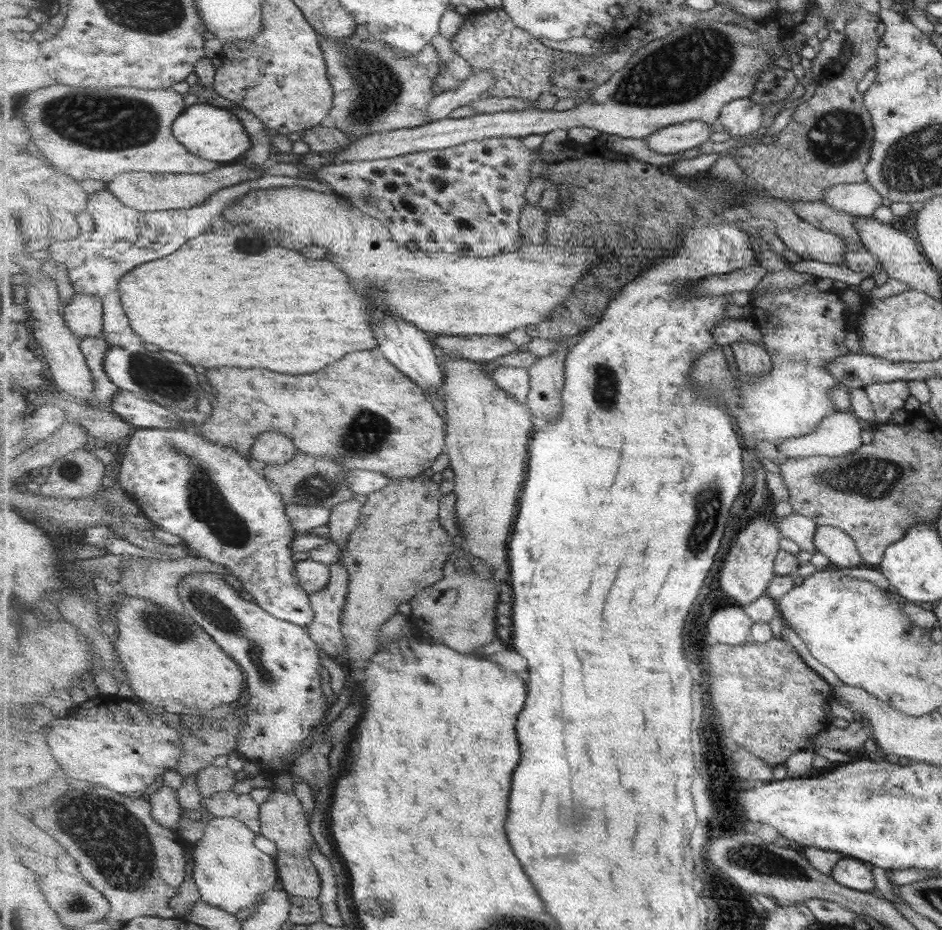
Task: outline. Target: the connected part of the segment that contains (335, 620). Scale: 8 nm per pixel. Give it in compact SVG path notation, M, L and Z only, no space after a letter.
M343 562L331 563L328 567L331 571L329 584L321 592L310 595L315 618L306 629L319 648L336 658L337 654L346 653L342 616L348 601L350 572Z

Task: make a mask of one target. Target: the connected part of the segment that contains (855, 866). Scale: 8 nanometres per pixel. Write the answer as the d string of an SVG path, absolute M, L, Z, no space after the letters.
M842 856L831 870L830 877L845 888L869 893L873 888L873 878L871 872L865 864L861 864L857 859L851 860L851 857Z

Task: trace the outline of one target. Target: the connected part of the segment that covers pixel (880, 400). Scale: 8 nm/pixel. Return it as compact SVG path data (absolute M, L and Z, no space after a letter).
M894 380L894 382L874 383L863 388L867 399L872 403L874 417L872 426L892 423L891 413L898 408L903 408L905 400L910 395L906 381Z

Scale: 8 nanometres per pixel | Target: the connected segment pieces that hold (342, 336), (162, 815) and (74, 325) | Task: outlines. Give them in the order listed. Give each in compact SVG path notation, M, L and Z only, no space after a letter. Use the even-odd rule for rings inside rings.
M211 231L205 232L199 237L191 239L181 250L177 250L177 254L171 254L167 258L161 258L157 262L149 262L149 264L141 265L125 274L125 277L119 282L119 290L122 296L122 303L125 307L125 314L131 322L131 328L138 334L144 342L149 344L157 344L163 350L171 350L181 354L187 362L191 364L199 364L205 368L217 368L217 366L237 366L237 368L269 368L273 372L281 372L281 374L313 374L327 368L327 364L333 364L339 360L343 360L347 354L355 351L377 350L378 340L373 332L371 324L369 324L369 314L367 314L367 302L365 296L361 296L349 276L343 270L339 270L333 262L329 260L309 260L305 256L301 256L295 250L289 248L271 248L263 254L243 254L243 252L227 252L225 258L223 254L217 254L217 246L215 246L215 254L211 250L211 254L207 254L209 250L205 250L205 246L209 248L211 244ZM197 272L199 274L215 274L209 280L197 280Z
M163 784L148 799L152 803L152 815L163 825L178 832L182 808L178 800L178 792Z
M74 293L63 308L65 322L75 336L96 337L104 328L104 302L100 296L91 293Z

